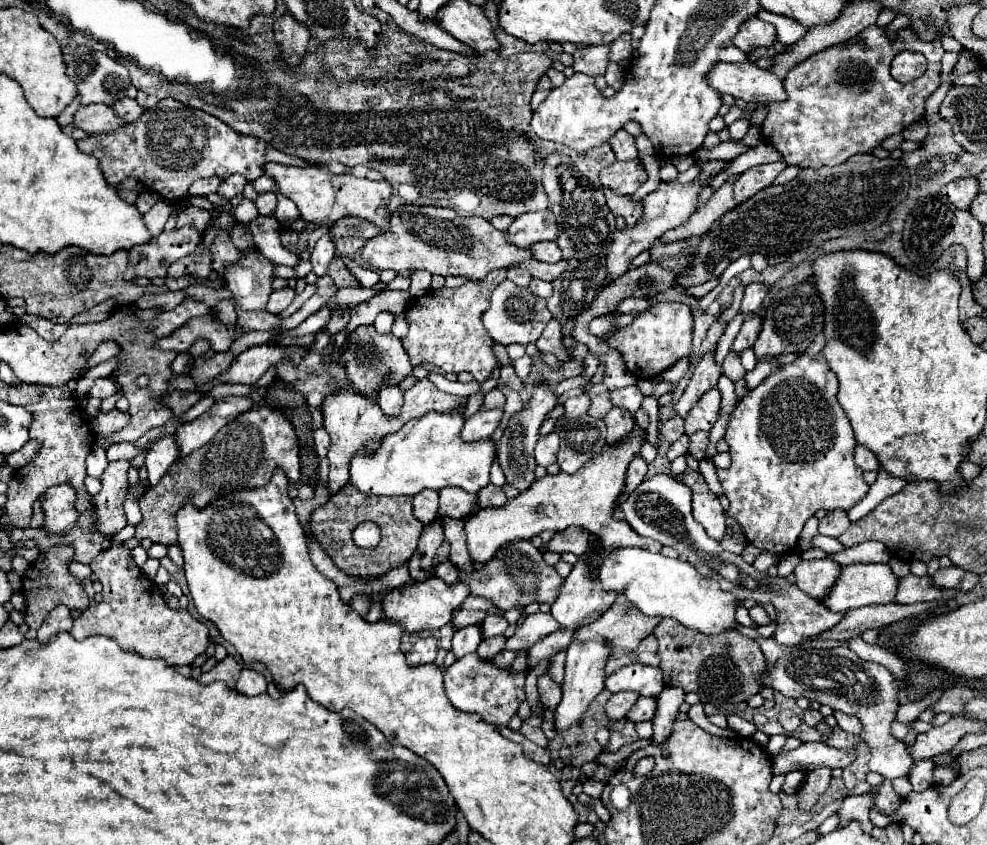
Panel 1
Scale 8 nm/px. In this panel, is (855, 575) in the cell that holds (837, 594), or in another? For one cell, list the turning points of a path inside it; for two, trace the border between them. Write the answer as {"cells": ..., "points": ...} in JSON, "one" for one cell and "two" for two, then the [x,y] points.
{"cells":"one","points":[[853,591]]}

